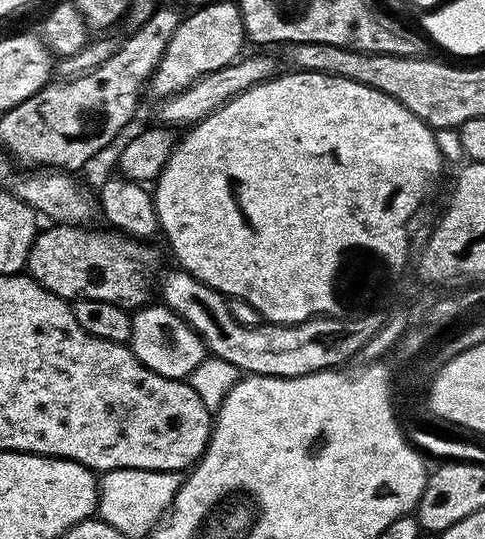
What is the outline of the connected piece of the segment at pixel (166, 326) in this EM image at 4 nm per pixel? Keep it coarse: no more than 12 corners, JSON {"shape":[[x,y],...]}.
{"shape":[[164,303],[136,310],[127,344],[179,381],[207,357],[201,337]]}

